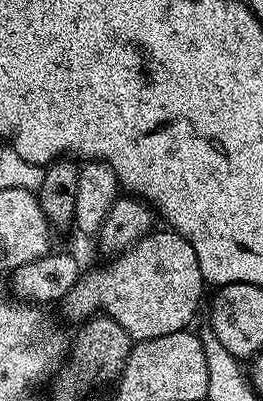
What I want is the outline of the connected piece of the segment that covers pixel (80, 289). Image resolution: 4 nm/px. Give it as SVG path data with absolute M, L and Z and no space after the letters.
M152 230L148 236L142 236L133 247L127 248L118 256L108 259L107 264L95 268L92 272L84 271L79 281L63 297L61 307L71 320L86 321L97 315L113 318L131 335L132 341L161 338L161 334L173 334L184 331L187 324L195 316L199 303L203 300L205 281L201 274L201 266L197 266L197 254L193 254L193 246L181 234L170 230Z

